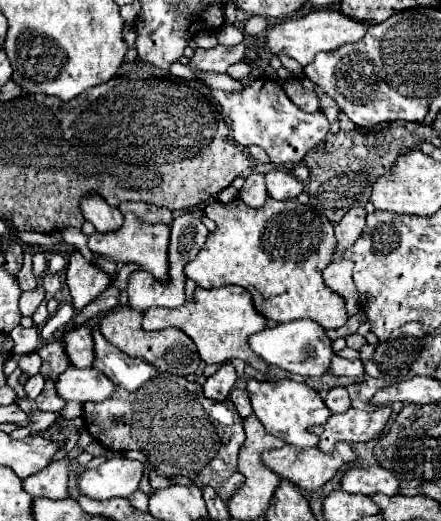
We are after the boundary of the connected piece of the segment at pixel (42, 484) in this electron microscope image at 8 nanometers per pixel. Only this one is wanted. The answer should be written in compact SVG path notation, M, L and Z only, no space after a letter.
M77 447L72 449L65 458L49 464L49 468L43 468L39 474L33 474L23 480L25 492L29 492L33 498L53 498L61 500L67 498L67 466L69 460L73 460L84 450Z

